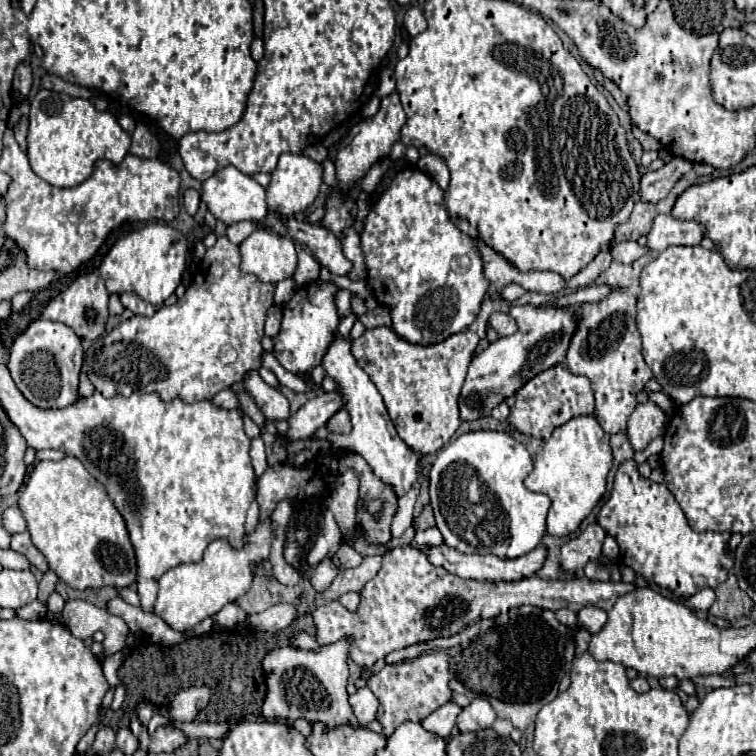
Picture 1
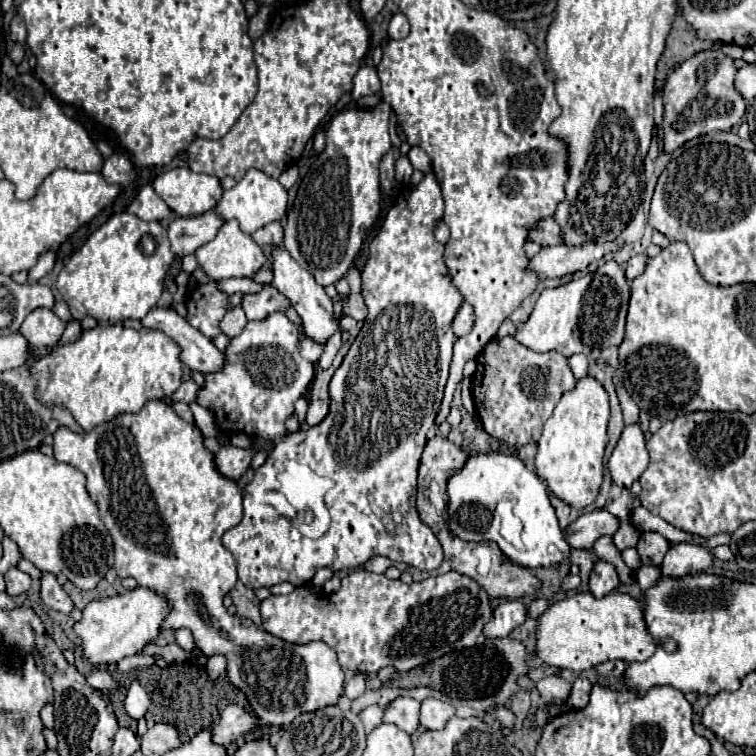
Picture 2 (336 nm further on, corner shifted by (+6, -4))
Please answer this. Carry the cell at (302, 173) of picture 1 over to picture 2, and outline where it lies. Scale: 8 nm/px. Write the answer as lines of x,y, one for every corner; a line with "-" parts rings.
249,169
249,173
233,187
223,191
221,201
217,203
215,211
225,217
225,219
237,219
241,231
253,235
257,229
273,223
273,221
281,221
287,213
287,189
273,177
265,175
259,169

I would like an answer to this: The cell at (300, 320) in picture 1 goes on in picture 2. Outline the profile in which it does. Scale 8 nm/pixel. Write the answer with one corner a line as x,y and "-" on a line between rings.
271,313
261,321
249,321
241,335
231,339
225,351
225,369
205,375
205,387
197,395
197,403
207,407
219,431
247,433
265,439
285,435
285,419
293,413
295,401
307,391
315,365
301,357
299,325
287,319
285,313

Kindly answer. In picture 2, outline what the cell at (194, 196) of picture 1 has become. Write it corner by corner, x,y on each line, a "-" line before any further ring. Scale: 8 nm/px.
149,183
139,191
139,195
127,211
141,217
143,221
163,221
173,215
173,211
165,205
165,201
155,193
155,189

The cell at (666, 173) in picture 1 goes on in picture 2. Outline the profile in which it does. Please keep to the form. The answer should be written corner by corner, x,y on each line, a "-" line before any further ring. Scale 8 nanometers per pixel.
709,49
693,55
669,75
663,91
665,153
673,153
675,149
683,147
687,141
695,137
707,135
711,131
731,131
733,127
739,125
741,117
745,115
747,101
733,83
735,73
737,73
735,59
723,55
719,49

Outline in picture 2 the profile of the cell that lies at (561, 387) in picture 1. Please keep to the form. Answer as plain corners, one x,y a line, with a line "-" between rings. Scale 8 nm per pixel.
503,337
501,341
491,339
479,353
471,393
483,429
503,443
521,447
539,441
541,429
551,417
561,395
575,389
575,383
567,357
561,353
535,353
513,341
513,337

